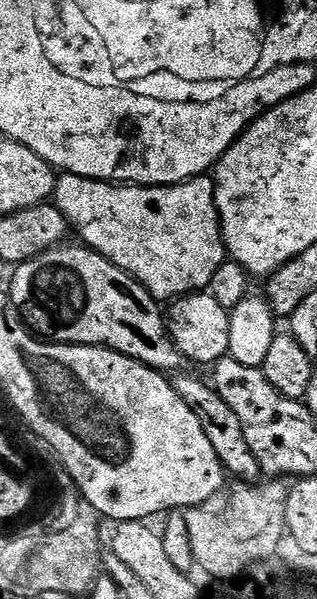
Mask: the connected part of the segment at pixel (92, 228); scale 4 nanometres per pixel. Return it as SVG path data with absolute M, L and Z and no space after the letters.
M60 172L55 182L53 203L66 215L68 224L79 232L78 240L140 281L151 296L167 303L172 299L206 290L225 262L223 227L215 206L215 182L210 176L195 177L180 185L133 185L98 181Z

